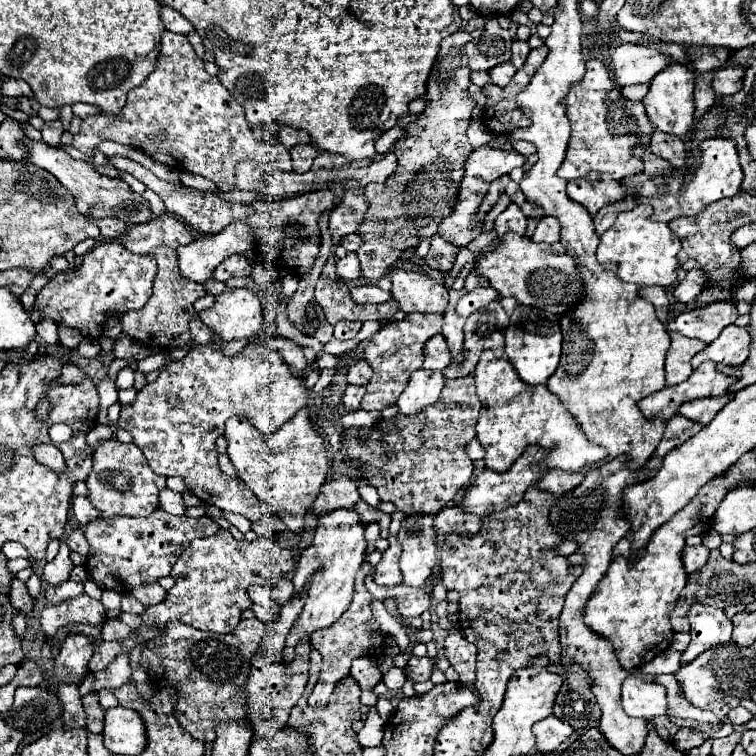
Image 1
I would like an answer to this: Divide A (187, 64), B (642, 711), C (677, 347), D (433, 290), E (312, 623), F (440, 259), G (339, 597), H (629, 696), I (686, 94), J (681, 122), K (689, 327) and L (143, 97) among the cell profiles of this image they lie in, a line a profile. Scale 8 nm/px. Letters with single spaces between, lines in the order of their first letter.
A L
B H
C
D
E G
F
I J
K

